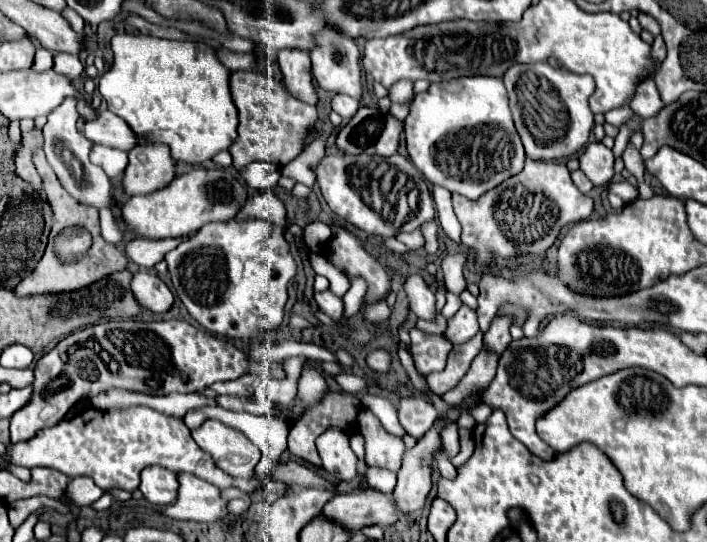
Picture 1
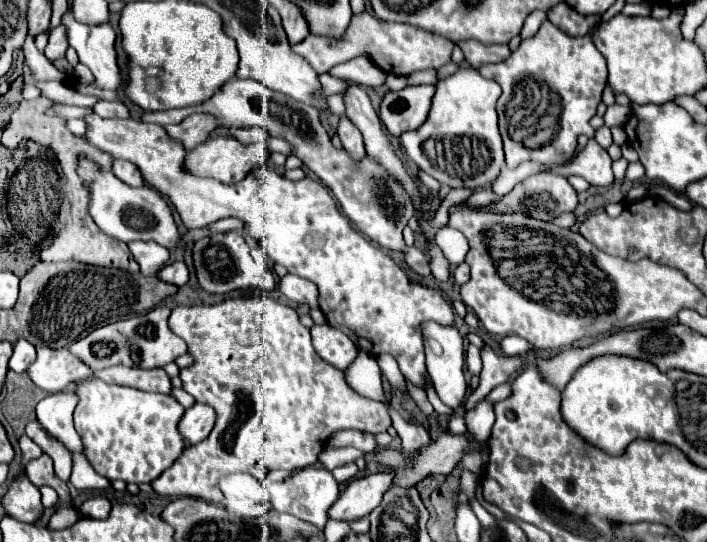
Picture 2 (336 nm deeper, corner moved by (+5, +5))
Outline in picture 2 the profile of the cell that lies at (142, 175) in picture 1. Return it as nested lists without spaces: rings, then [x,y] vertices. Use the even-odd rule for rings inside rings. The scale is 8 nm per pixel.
[[[200,114],[200,116],[188,116],[184,118],[180,124],[176,126],[166,126],[164,130],[168,132],[168,136],[176,142],[180,142],[186,150],[192,150],[194,146],[206,142],[206,138],[212,134],[212,130],[216,128],[216,120],[208,114]]]

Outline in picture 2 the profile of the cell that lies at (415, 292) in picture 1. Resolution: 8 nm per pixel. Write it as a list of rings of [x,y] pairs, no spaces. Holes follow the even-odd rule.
[[[426,322],[422,324],[422,338],[424,338],[424,348],[426,348],[426,368],[428,374],[432,376],[434,388],[440,396],[440,400],[450,406],[450,408],[458,408],[464,402],[466,396],[466,378],[464,378],[464,346],[462,346],[462,336],[458,332],[458,328],[452,326],[442,326],[442,324],[434,324],[434,322]]]

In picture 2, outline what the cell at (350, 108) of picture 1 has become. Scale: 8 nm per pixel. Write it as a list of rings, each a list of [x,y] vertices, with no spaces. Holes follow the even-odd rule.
[[[340,116],[336,132],[342,140],[342,146],[350,152],[350,156],[360,160],[364,156],[364,140],[362,140],[362,134],[358,132],[358,128],[354,128],[354,124],[350,124],[348,116]]]

